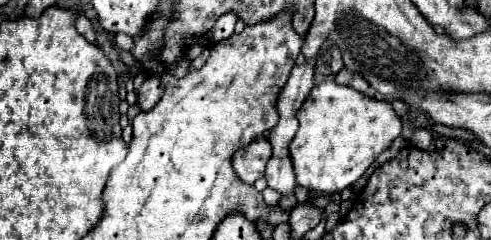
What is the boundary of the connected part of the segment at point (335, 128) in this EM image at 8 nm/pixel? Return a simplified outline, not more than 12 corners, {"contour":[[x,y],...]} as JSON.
{"contour":[[331,78],[289,146],[297,184],[357,182],[403,130],[389,102]]}

